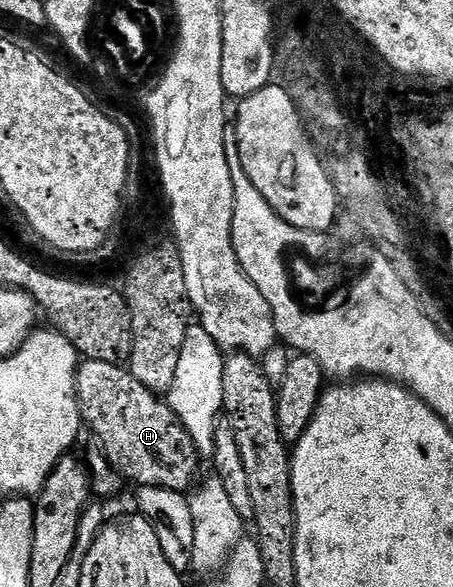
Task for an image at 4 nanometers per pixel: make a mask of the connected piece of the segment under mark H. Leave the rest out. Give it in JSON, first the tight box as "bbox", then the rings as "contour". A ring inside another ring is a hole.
{"bbox":[76,359,199,490],"contour":[[[82,359],[77,366],[76,397],[84,427],[97,435],[101,451],[126,481],[185,490],[196,478],[199,455],[191,434],[168,403],[139,382],[128,367]]]}

